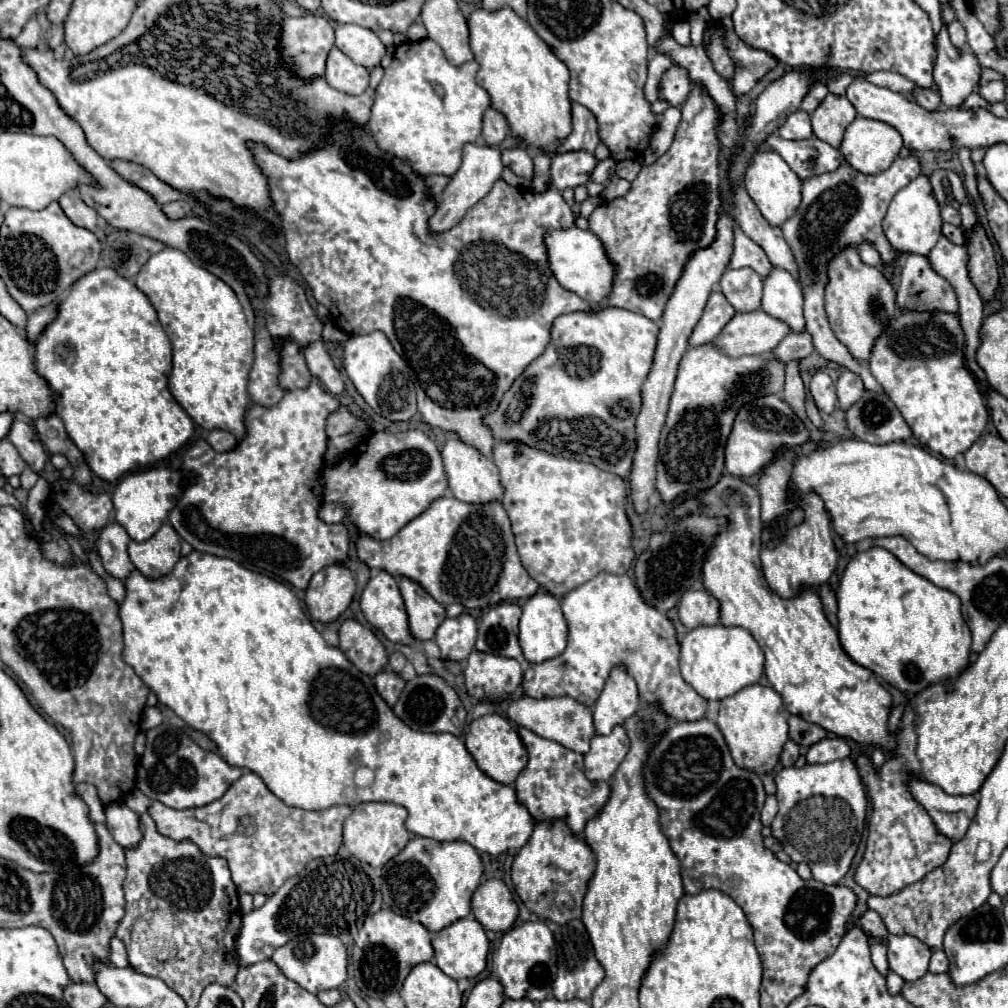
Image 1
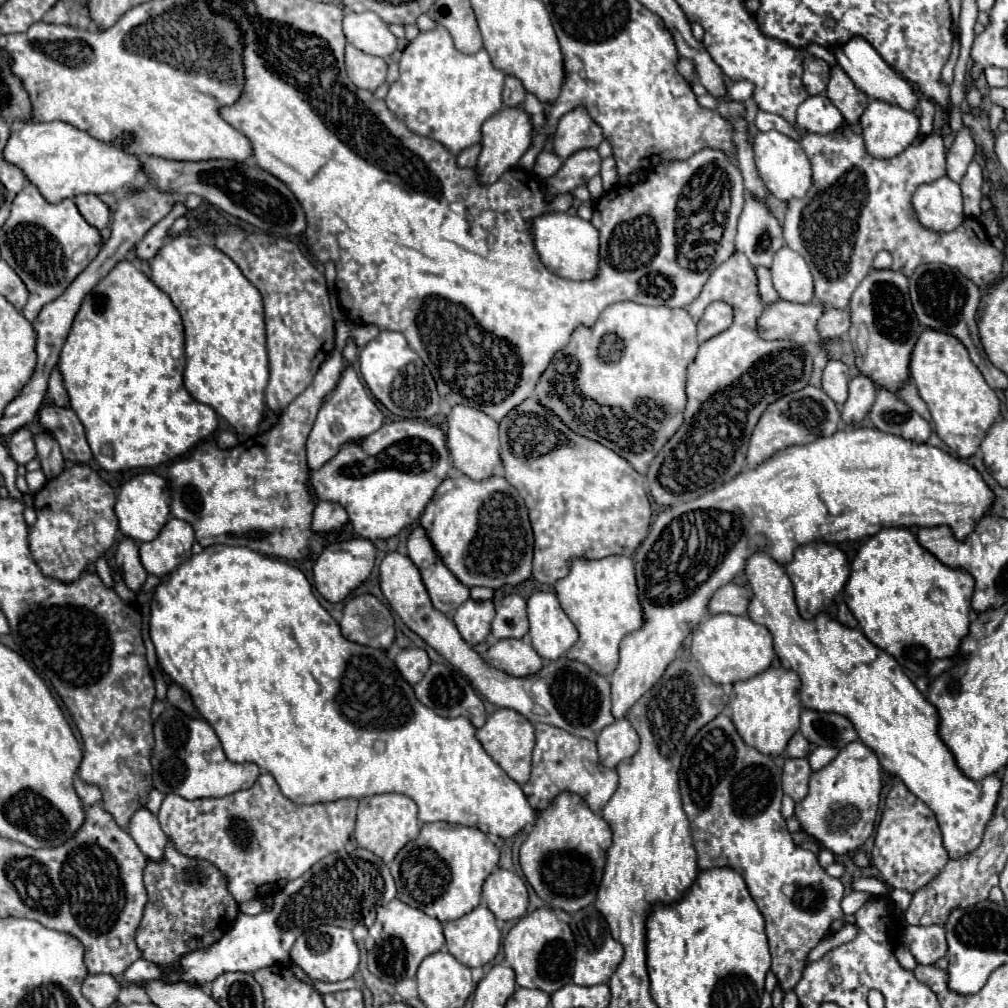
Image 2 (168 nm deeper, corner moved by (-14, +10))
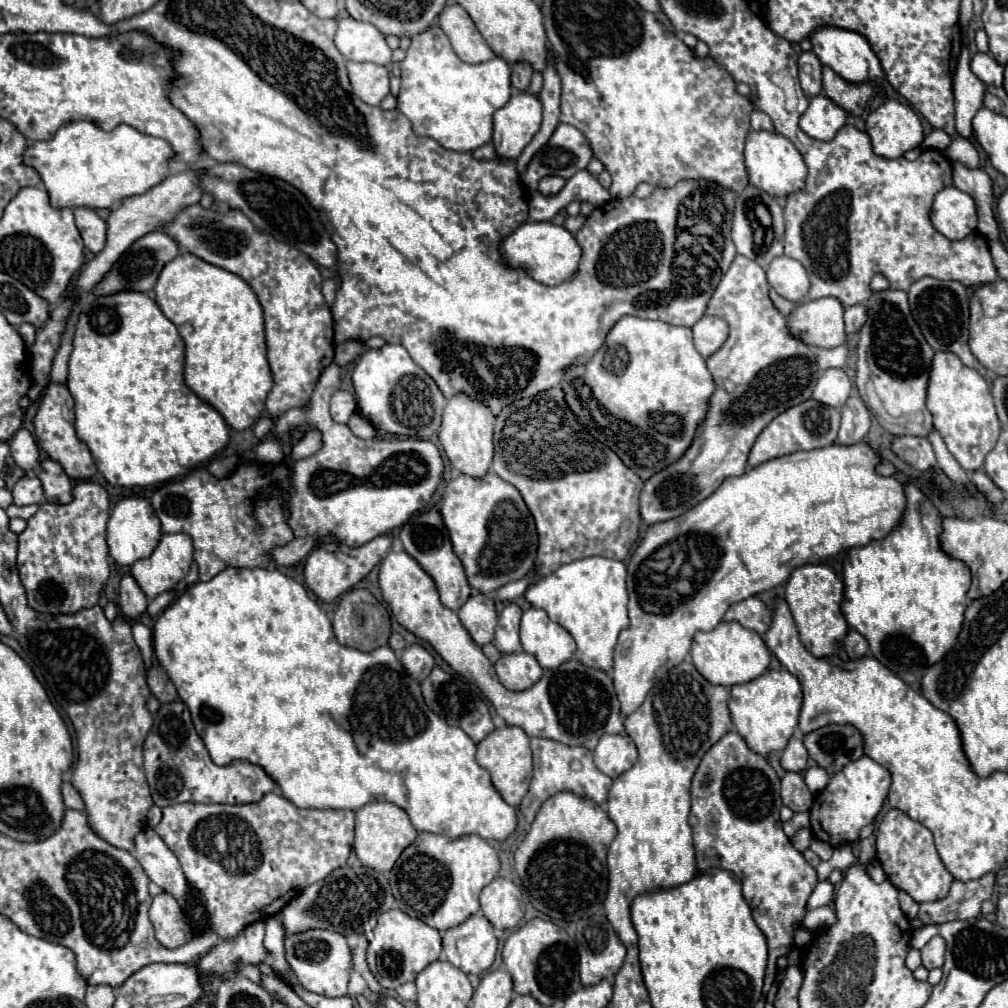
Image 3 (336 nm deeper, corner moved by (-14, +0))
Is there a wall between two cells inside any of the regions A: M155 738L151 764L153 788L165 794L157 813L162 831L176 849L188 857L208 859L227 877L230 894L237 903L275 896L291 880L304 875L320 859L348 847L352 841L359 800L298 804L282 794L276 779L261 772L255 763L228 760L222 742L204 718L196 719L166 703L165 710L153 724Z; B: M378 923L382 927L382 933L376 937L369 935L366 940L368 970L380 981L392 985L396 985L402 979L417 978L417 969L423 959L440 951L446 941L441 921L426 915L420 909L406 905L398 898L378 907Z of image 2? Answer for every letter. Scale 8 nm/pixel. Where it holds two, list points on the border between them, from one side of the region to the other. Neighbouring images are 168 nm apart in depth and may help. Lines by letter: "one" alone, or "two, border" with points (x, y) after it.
A: two, border (261, 772), (248, 788), (241, 788), (224, 796), (188, 799), (175, 792), (165, 794)
B: one

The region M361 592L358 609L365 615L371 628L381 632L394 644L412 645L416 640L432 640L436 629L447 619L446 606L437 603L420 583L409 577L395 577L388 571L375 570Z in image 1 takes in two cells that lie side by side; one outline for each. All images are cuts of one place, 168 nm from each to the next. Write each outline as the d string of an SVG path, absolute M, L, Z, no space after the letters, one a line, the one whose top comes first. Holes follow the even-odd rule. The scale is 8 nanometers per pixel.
M372 571L370 580L361 592L357 607L365 615L371 628L381 632L394 644L412 645L417 640L410 632L408 614L395 576L388 574L388 571Z
M409 577L396 578L408 614L410 632L421 642L432 640L436 629L447 619L446 606L437 603L420 583Z

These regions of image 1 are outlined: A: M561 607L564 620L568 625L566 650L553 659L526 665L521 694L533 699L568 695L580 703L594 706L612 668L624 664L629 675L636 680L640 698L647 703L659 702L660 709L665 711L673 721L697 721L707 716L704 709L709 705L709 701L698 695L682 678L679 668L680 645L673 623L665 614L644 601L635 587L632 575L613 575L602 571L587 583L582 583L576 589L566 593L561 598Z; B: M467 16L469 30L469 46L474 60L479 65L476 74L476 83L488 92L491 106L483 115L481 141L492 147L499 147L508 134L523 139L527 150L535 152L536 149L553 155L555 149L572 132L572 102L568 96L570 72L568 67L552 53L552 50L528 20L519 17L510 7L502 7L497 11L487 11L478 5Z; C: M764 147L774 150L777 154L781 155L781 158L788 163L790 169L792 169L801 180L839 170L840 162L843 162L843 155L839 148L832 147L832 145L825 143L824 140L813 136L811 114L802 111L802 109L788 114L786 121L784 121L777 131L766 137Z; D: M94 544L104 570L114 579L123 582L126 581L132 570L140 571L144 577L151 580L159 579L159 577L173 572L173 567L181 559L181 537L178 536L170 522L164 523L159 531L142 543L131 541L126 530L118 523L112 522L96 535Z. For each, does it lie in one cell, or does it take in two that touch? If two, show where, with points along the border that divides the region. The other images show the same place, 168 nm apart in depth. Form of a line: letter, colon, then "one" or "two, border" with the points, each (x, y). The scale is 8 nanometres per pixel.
A: one
B: two, border (490, 107), (499, 110), (505, 116), (509, 133)
C: two, border (776, 133), (788, 139), (812, 136)
D: two, border (130, 540), (127, 544), (127, 554), (129, 561), (135, 569)

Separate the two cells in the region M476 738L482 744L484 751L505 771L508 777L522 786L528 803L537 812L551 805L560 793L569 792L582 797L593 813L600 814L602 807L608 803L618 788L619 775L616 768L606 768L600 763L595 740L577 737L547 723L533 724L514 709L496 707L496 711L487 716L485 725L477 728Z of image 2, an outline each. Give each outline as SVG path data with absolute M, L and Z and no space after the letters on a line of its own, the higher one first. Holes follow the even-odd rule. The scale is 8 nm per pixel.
M497 708L494 713L487 716L483 727L477 728L476 738L482 744L484 751L492 757L503 771L514 779L518 785L523 786L531 775L532 752L536 743L534 724L514 709Z
M534 724L536 743L532 752L531 775L522 786L524 796L532 808L539 812L553 803L560 793L575 793L593 813L600 814L619 785L616 768L606 768L600 763L595 740L572 735L564 729L547 725Z

